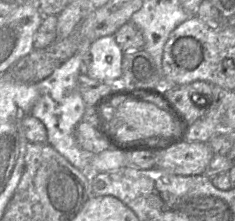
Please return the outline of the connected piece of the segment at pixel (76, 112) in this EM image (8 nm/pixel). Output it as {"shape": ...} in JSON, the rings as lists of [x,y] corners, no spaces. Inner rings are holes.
{"shape":[[[82,42],[72,57],[55,69],[50,76],[37,83],[39,98],[30,112],[32,116],[38,118],[45,125],[48,144],[74,167],[88,174],[90,174],[90,163],[94,153],[84,150],[78,145],[74,132],[77,124],[82,121],[86,109],[86,104],[78,89],[80,64],[84,55],[90,56],[89,47],[92,42]]]}

